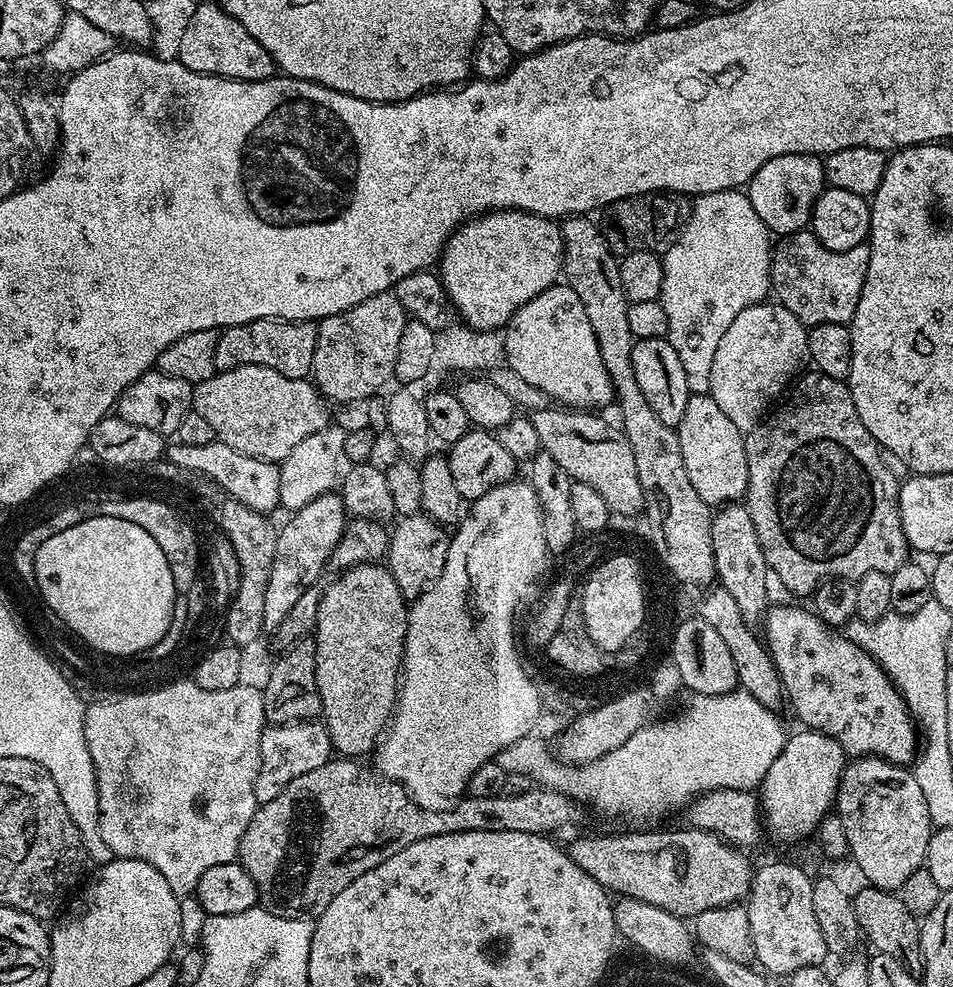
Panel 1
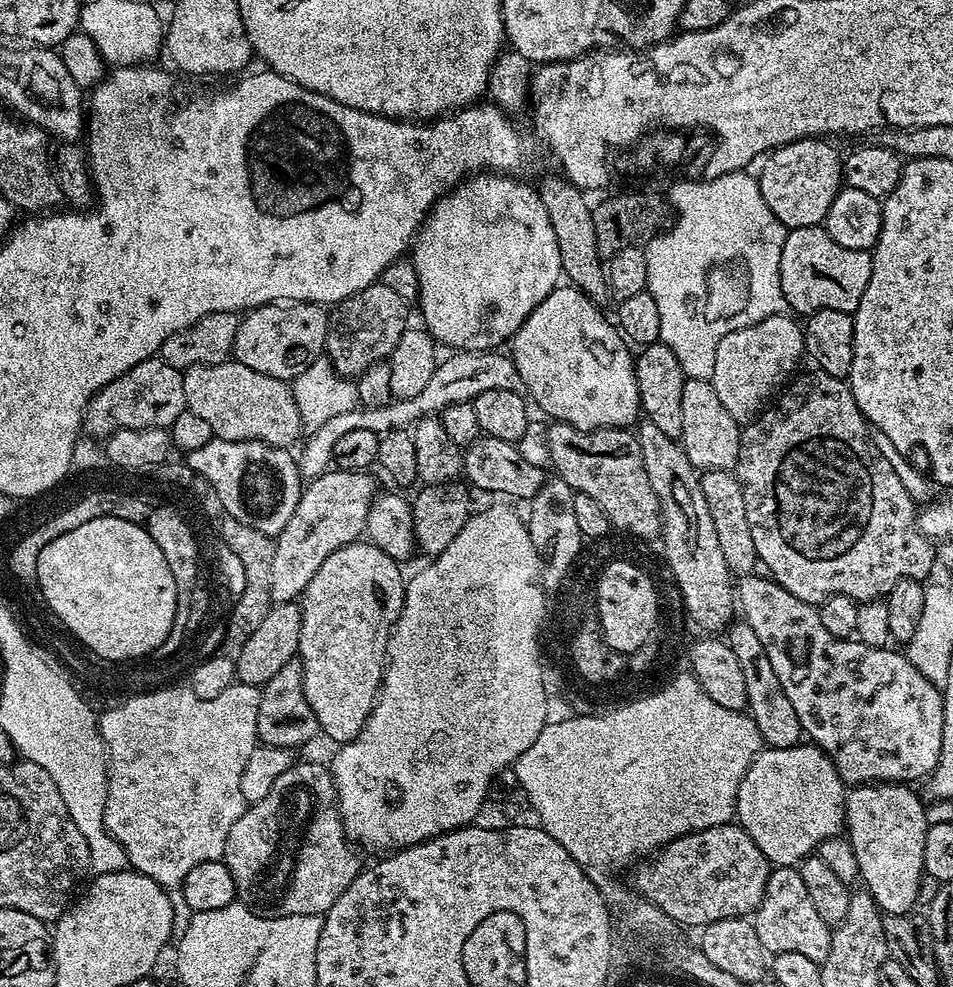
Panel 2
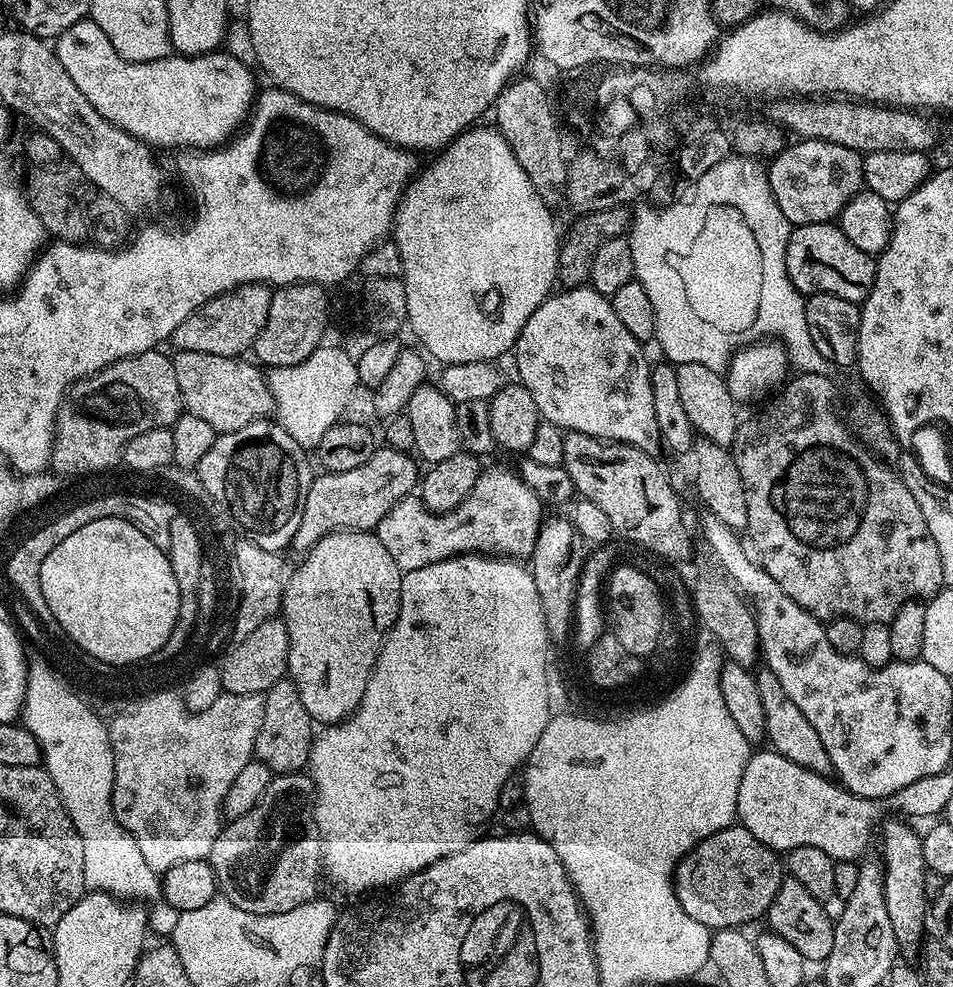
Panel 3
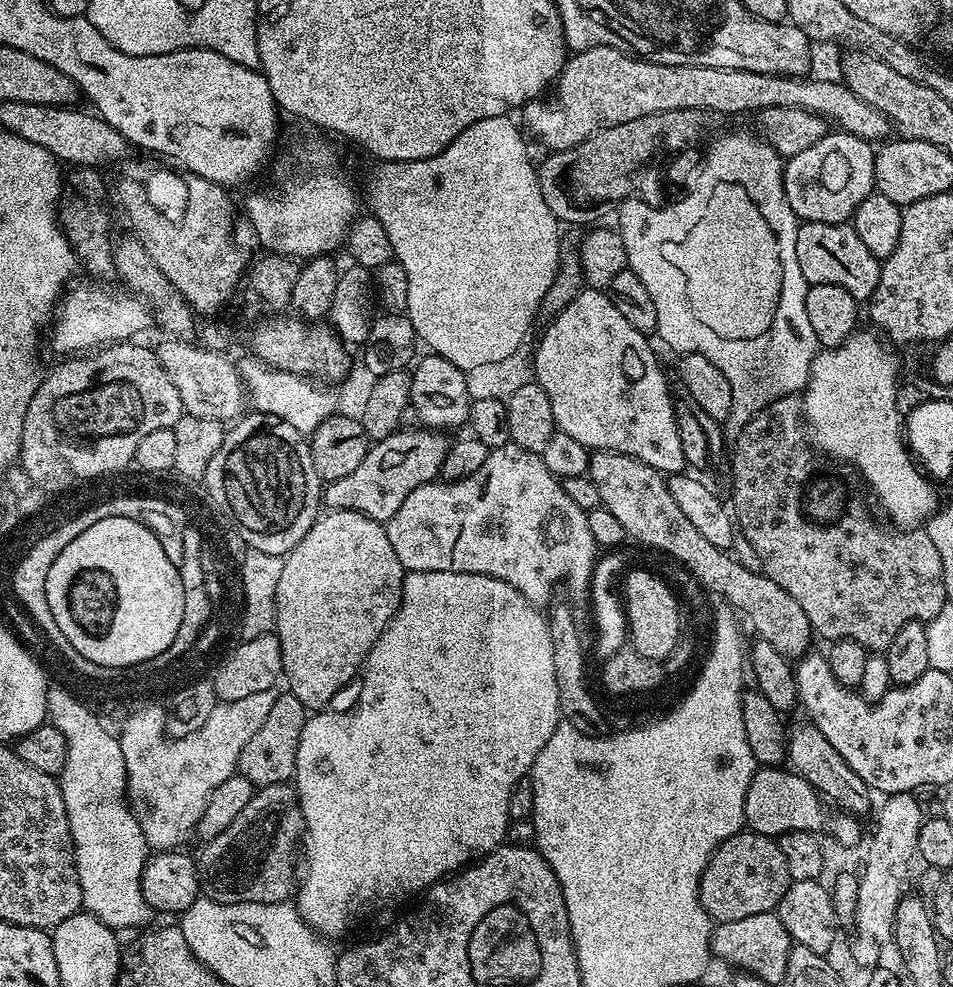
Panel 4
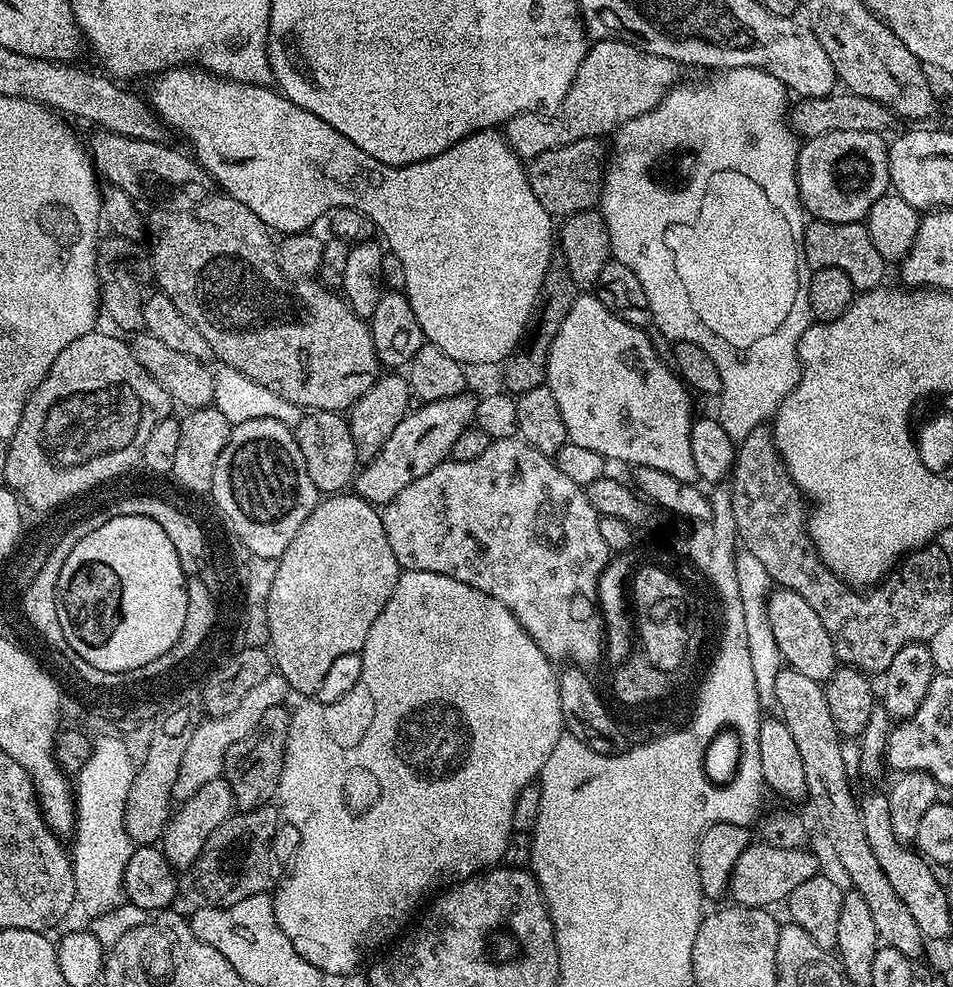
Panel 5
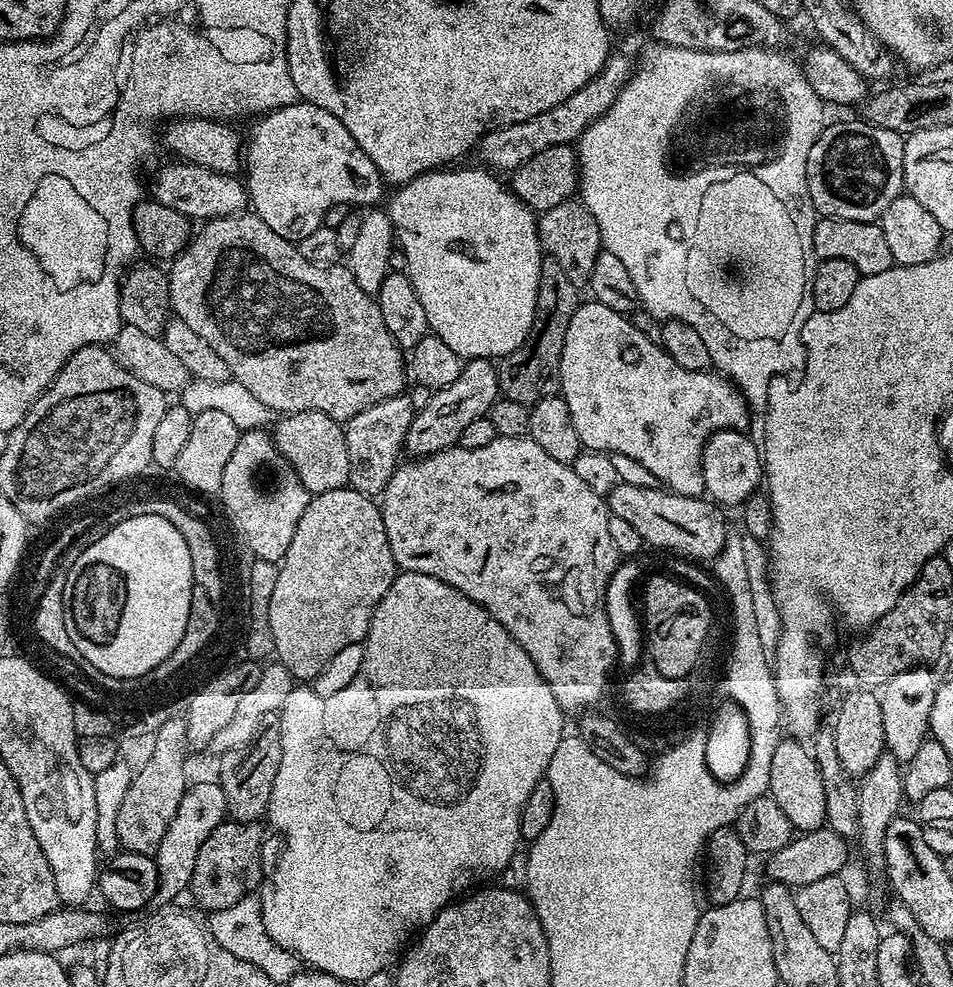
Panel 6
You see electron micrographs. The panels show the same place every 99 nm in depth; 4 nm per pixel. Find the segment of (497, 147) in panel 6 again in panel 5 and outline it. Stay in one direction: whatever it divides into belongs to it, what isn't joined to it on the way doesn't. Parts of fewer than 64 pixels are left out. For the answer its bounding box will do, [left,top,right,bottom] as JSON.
[506,38,681,162]

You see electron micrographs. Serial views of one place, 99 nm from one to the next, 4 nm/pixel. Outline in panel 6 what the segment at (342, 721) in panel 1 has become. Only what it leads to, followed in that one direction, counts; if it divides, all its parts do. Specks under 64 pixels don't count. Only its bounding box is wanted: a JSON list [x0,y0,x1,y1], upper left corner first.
[268,486,397,682]

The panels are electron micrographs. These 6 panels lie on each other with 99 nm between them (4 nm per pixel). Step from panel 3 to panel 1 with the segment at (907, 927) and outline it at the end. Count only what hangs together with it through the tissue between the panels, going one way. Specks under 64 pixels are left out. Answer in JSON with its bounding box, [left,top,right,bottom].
[834,756,934,893]

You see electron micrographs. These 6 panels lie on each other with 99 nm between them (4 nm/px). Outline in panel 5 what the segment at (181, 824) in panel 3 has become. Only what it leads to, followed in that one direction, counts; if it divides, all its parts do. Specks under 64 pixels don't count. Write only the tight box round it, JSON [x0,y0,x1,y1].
[175,670,290,802]

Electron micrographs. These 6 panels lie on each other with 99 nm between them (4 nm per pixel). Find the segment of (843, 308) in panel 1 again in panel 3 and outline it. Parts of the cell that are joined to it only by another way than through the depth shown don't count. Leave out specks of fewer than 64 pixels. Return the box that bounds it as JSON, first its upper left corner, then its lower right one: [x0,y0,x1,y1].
[786,223,876,305]

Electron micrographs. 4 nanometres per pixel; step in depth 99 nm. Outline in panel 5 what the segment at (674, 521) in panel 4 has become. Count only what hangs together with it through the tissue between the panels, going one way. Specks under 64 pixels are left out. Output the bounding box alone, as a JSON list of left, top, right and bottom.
[768,587,838,682]

